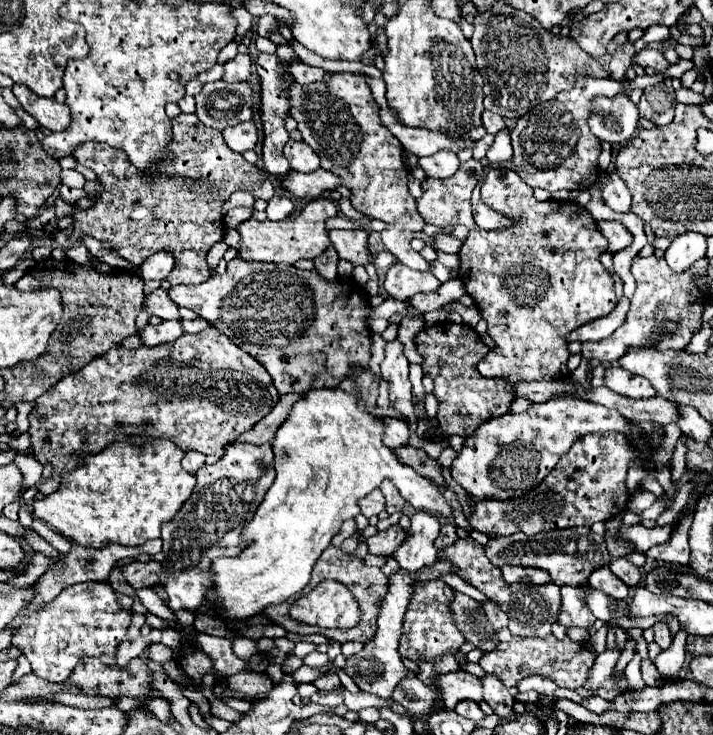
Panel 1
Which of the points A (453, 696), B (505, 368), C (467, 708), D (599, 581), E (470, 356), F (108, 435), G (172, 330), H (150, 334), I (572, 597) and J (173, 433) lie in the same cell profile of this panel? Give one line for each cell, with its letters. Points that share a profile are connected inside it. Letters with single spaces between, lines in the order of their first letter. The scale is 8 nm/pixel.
A
B
C
D
E
F J
G H
I

